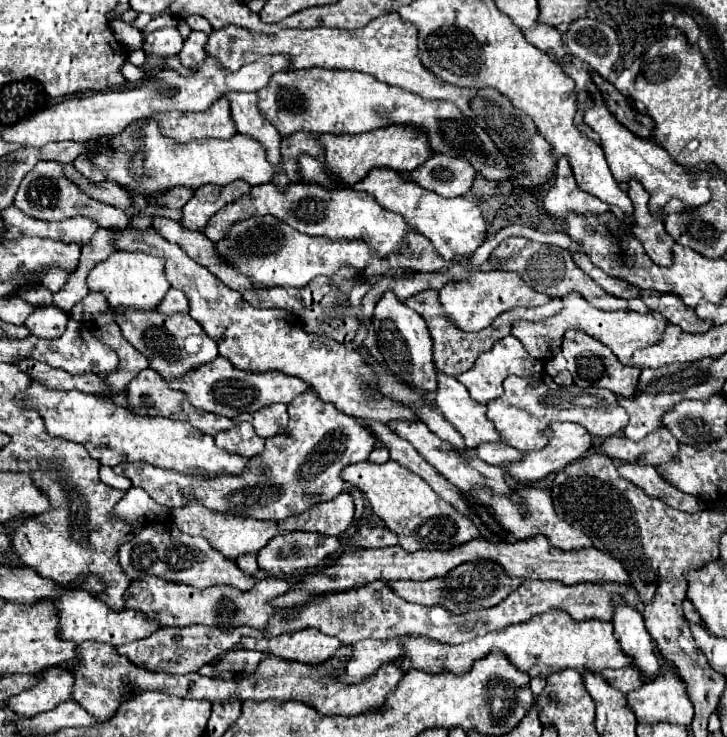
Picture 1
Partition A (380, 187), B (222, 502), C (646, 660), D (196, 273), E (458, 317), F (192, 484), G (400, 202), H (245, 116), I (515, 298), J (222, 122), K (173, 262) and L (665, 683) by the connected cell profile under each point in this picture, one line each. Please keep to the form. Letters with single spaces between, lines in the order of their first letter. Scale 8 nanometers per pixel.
A G
B F
C
D K
E I
H
J
L

